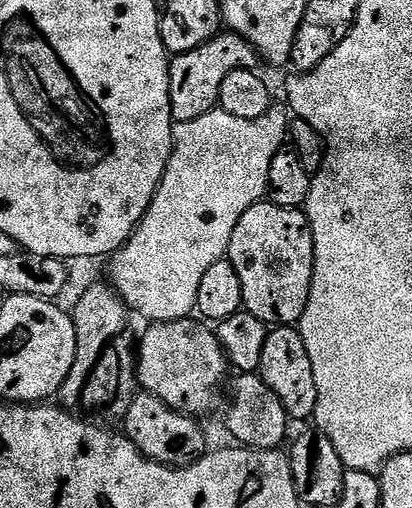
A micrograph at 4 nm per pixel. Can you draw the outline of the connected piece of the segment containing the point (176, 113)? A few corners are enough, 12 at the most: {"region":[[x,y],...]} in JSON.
{"region":[[223,30],[172,55],[171,118],[216,111],[233,70],[258,69],[255,47]]}

